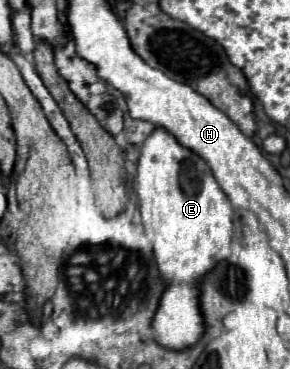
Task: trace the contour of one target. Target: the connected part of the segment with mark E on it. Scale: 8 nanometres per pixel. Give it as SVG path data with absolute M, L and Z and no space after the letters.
M156 127L144 141L142 153L138 159L138 197L140 197L140 213L148 239L154 245L154 257L158 269L162 271L162 279L168 283L160 307L152 321L152 331L158 341L168 349L186 349L192 347L204 333L202 315L198 309L198 281L222 259L230 255L230 241L234 235L234 207L218 187L208 163L198 157L194 151L182 147L176 137L172 137L164 127Z

